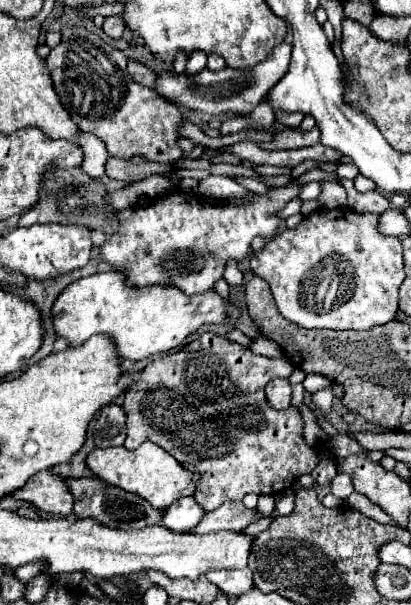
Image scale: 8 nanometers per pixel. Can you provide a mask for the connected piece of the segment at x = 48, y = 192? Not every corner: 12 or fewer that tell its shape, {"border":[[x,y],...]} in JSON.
{"border":[[80,169],[44,181],[18,227],[80,223],[116,229],[106,189]]}

